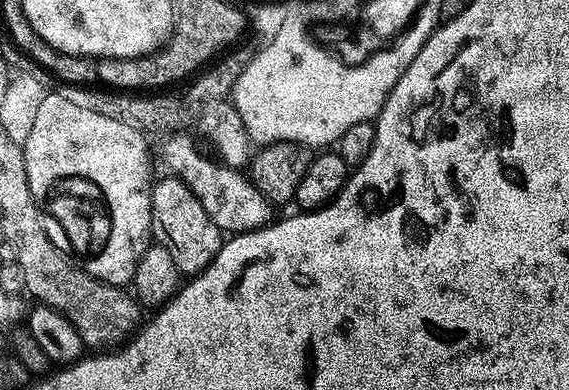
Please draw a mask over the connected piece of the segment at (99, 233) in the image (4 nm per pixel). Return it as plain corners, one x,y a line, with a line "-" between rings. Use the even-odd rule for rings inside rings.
48,93
35,115
30,116
29,123
31,128
27,131
27,140
21,143
29,189
42,214
59,226
48,226
49,241
53,241
57,249
77,257
83,270
102,283
112,283
114,287
130,284
135,278
137,261
152,238
153,155
147,152
144,132
125,125
125,121
101,117
101,113
93,113
93,109
80,109
61,93

